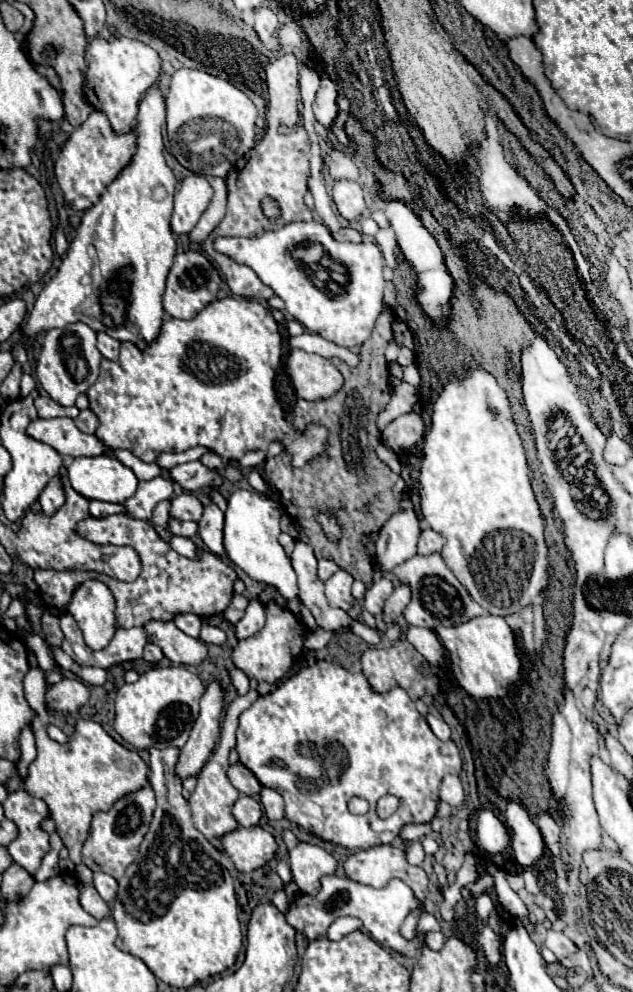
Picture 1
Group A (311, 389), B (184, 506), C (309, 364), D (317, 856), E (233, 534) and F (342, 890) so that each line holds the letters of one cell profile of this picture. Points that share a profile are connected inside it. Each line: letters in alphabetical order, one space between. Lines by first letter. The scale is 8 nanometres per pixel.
A C
B
D
E
F

